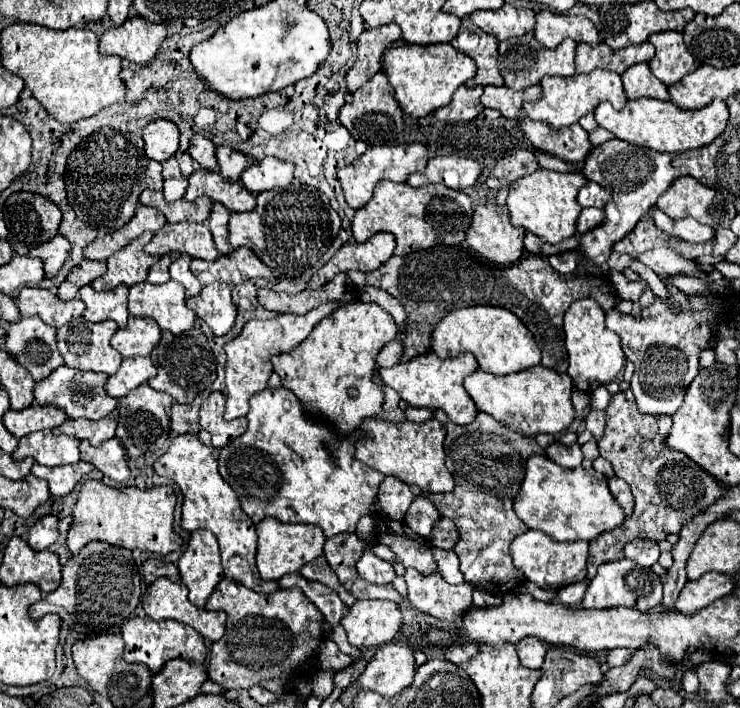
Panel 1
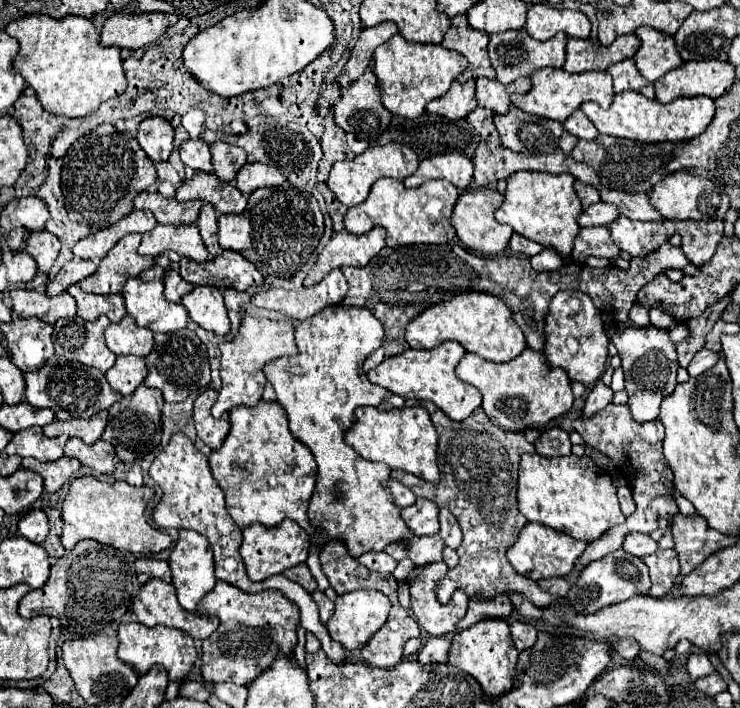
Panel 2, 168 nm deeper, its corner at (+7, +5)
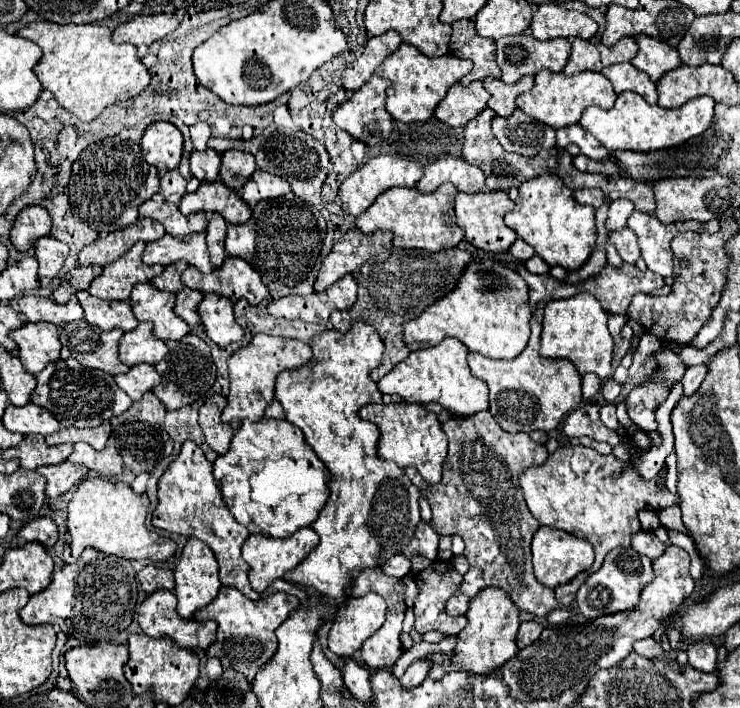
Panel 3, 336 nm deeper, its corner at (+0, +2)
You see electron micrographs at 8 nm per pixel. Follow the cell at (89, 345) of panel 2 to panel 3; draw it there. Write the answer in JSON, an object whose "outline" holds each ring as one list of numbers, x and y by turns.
{"outline":[[86,320,70,322,60,332,62,352,60,358,76,358,86,368,98,368,112,376,118,376,130,370,118,358,118,340,122,338,122,330,104,332,98,326,88,324]]}

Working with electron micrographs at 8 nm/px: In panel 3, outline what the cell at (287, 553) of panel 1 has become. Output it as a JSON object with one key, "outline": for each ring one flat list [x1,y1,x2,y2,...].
{"outline":[[302,528,288,538,272,538,272,536,264,536,264,534,250,534,248,540,242,546,242,558,250,566,248,578,250,578,252,588,256,592,266,590,276,578,282,578,284,572,298,566,306,558,306,554,310,554,316,548,316,544,318,544,318,534,312,528]]}

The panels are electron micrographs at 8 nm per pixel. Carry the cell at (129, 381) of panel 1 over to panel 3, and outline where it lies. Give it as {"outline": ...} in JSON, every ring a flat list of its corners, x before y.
{"outline":[[138,364,130,368,130,372,116,376,116,384,120,386,120,390,124,390,132,400,140,400,142,394,158,386,160,380,160,374,150,364]]}

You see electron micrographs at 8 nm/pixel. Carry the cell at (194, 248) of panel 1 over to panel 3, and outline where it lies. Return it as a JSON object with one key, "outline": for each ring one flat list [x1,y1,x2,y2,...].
{"outline":[[204,232,184,236,184,238,174,238,170,234,164,234,158,242,146,244,146,250,142,254,144,264,170,266,178,260,184,260,190,266,196,266,202,274,210,274,214,270,204,242]]}

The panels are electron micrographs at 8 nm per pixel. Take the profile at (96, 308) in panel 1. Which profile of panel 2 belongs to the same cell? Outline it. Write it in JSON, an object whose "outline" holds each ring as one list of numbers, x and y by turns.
{"outline":[[71,285,67,291,75,297,77,315,85,321,95,321,99,315,107,315,111,323,119,323,127,313,121,293,93,295,93,293,85,293,79,285]]}

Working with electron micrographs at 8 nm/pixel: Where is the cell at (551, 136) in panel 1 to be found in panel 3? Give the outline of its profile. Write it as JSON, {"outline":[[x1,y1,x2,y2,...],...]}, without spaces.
{"outline":[[516,108,510,118,494,116,492,132,508,152,522,156,536,156,540,150,548,150,556,144,554,130,536,122,520,108]]}

